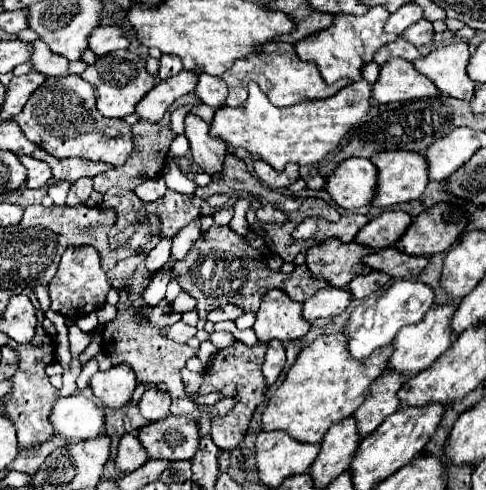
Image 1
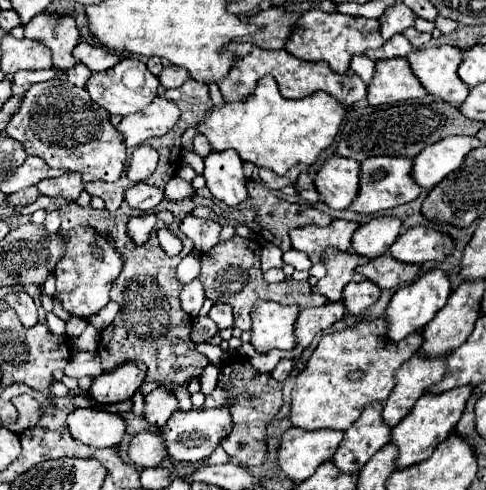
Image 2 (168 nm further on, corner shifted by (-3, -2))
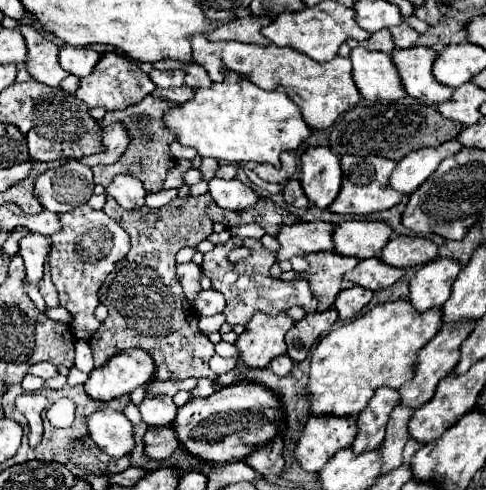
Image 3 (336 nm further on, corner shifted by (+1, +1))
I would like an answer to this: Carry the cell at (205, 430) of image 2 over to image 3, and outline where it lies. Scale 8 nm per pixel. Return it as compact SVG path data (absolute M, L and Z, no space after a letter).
M233 384L223 386L207 398L191 398L179 408L173 428L179 444L199 460L207 462L237 462L255 448L271 442L283 430L281 398L261 384Z

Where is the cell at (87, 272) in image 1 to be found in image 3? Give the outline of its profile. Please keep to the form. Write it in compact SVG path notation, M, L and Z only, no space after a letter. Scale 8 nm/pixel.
M79 206L71 212L59 214L61 230L51 238L51 274L53 284L59 292L61 306L73 314L71 330L75 338L89 338L101 322L93 316L93 308L99 304L99 288L115 264L127 254L129 236L127 232L111 220L103 210L93 210L91 206Z

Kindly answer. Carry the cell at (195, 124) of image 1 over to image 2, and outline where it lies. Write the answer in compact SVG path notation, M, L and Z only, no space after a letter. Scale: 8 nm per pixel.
M235 151L209 153L205 157L203 177L207 179L207 189L213 193L213 197L223 201L227 207L237 207L249 197L243 161L239 155L235 155Z

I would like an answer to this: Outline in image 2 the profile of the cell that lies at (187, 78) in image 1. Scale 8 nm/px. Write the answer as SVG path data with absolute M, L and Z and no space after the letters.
M163 97L153 99L151 105L147 105L143 111L131 113L123 117L123 121L117 125L117 131L125 139L125 147L139 147L151 137L165 135L175 127L179 119L179 107L175 101L167 101Z

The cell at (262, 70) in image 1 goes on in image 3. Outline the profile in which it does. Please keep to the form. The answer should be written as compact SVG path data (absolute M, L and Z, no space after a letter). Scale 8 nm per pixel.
M205 36L193 38L195 60L209 72L213 82L223 80L223 70L239 72L251 78L259 88L273 90L275 86L283 86L287 96L301 108L305 122L313 130L329 128L337 116L361 100L361 94L351 76L351 60L335 56L331 62L315 62L293 48L279 48L275 44L259 46L259 44L243 44L243 42L211 42Z

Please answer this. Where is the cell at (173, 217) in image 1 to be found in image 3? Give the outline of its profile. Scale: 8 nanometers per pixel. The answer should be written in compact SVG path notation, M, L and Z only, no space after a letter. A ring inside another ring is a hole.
M209 194L175 198L157 210L157 214L161 214L157 226L147 226L141 216L147 214L149 208L125 210L111 196L107 196L103 212L127 230L131 236L131 248L123 258L123 270L111 272L101 288L99 300L109 308L109 316L89 338L95 368L125 348L141 348L155 360L155 376L151 384L165 380L181 382L191 376L217 378L217 374L209 370L209 358L215 354L215 346L199 332L199 314L185 300L175 272L175 254L185 246L197 246L213 232L213 222L209 216L205 216L209 200ZM127 266L133 270L127 270Z

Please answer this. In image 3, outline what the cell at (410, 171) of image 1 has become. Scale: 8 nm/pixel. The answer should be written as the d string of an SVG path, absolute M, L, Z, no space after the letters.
M341 156L341 168L343 168L343 186L335 202L331 204L331 212L337 214L357 214L357 216L367 216L373 212L381 212L387 208L393 208L401 202L403 194L395 192L389 184L389 176L395 170L397 162L381 156Z

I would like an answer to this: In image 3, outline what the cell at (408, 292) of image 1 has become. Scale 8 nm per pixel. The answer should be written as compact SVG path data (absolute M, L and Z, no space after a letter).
M437 258L423 264L421 270L409 282L409 304L419 314L423 314L429 308L443 306L459 272L459 262L449 258Z

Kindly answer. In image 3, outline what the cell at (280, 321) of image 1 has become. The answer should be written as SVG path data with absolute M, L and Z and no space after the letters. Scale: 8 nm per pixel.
M255 312L255 316L245 326L245 332L237 338L235 346L241 360L249 368L265 368L275 356L285 354L285 332L293 326L293 318L287 312L269 316L265 312Z

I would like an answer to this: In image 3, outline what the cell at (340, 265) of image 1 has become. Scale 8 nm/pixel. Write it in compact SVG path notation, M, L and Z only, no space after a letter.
M313 252L311 256L305 256L309 262L307 280L313 296L319 300L317 312L325 312L333 306L337 294L341 292L343 274L357 266L355 258L339 256L337 252Z

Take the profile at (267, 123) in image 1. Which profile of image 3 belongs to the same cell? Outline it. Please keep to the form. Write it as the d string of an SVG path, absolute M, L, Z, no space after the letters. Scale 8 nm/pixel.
M225 72L223 82L215 82L207 90L195 90L193 100L165 112L165 124L177 134L183 146L195 148L201 156L231 164L267 162L275 168L281 164L281 152L295 152L313 132L283 88L261 90L237 72Z

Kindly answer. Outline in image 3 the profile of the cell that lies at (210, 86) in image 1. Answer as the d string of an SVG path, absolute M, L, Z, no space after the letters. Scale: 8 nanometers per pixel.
M179 86L179 88L155 88L153 90L155 98L163 98L175 104L183 104L195 96L195 90L189 86Z

